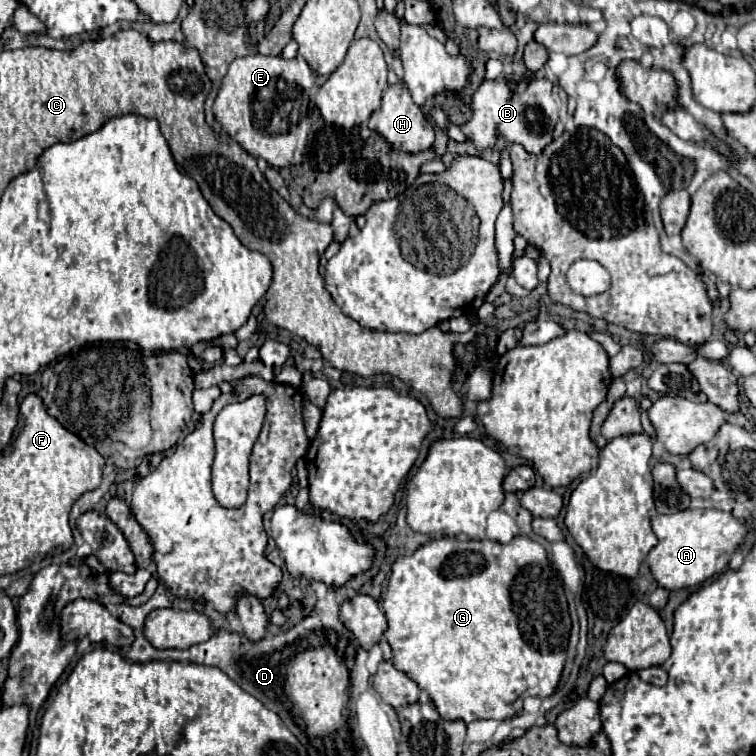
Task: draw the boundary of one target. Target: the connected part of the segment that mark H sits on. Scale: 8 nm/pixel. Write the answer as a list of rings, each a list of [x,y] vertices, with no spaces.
[[[395,83],[389,85],[389,89],[383,95],[383,105],[381,109],[377,109],[371,119],[369,119],[369,129],[375,129],[377,133],[381,133],[395,149],[399,151],[407,151],[407,153],[419,153],[419,151],[427,151],[431,149],[433,141],[435,141],[435,129],[433,125],[427,121],[427,117],[423,115],[423,111],[411,101],[411,93],[405,85]]]

